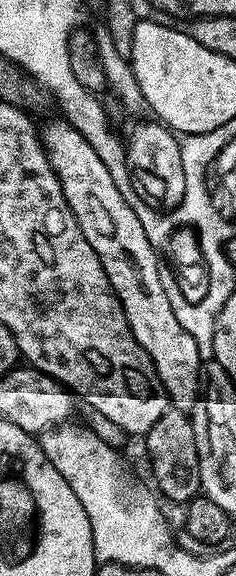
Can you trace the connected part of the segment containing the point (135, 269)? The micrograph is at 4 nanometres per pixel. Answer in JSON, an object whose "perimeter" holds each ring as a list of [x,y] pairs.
{"perimeter":[[[57,120],[41,126],[40,136],[48,163],[64,191],[64,199],[84,239],[88,239],[92,251],[96,251],[108,275],[108,283],[118,297],[126,326],[136,343],[150,357],[169,404],[176,409],[189,410],[200,393],[199,353],[192,335],[180,325],[168,303],[160,281],[160,263],[154,255],[156,249],[145,234],[143,218],[134,214],[128,197],[116,187],[112,175],[108,175],[104,159],[92,151],[92,143],[88,143],[88,139],[84,139],[84,135],[80,135],[69,121]]]}

